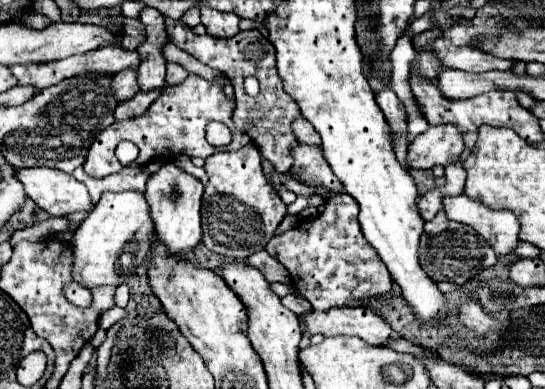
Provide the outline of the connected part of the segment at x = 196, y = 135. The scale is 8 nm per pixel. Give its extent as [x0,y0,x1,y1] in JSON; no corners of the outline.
[84,75,250,177]

